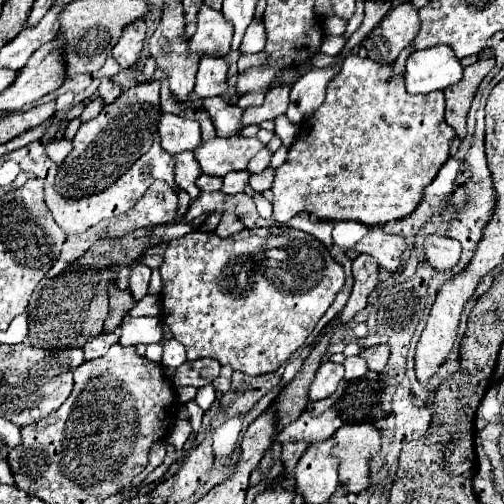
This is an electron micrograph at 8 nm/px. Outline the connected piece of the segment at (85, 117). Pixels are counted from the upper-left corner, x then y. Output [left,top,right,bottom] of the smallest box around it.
[78,100,104,122]

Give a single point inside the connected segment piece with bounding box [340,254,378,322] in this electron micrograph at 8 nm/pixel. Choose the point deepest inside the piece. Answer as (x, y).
(365, 270)

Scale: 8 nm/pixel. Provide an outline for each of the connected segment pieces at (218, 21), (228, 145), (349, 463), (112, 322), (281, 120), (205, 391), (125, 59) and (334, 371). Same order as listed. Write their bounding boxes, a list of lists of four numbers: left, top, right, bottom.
[[188,4,232,56],[194,138,264,178],[332,424,380,494],[104,286,136,332],[274,114,298,146],[194,386,214,412],[112,20,146,68],[308,360,342,402]]

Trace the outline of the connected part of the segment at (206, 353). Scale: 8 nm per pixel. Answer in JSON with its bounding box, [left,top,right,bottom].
[158,226,344,376]

